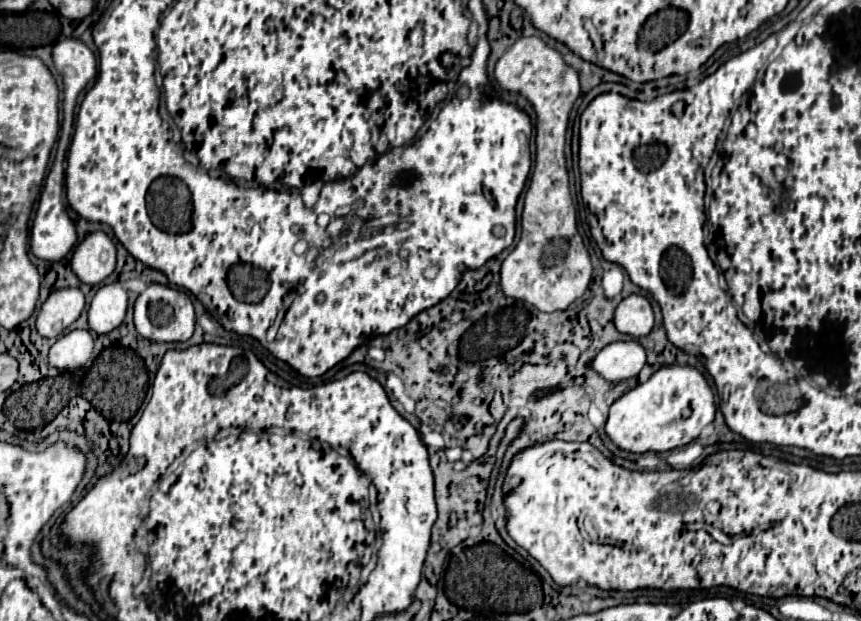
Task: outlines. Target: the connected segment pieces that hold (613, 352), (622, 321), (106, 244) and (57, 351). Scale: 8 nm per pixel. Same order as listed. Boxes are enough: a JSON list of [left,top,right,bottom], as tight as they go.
[[592,340,646,382],[614,294,654,338],[72,232,116,284],[50,330,92,370]]

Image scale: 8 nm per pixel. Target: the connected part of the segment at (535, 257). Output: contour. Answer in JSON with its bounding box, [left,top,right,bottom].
[494,36,592,312]

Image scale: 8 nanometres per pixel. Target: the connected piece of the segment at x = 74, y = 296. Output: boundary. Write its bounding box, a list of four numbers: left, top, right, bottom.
[36,288,84,336]

